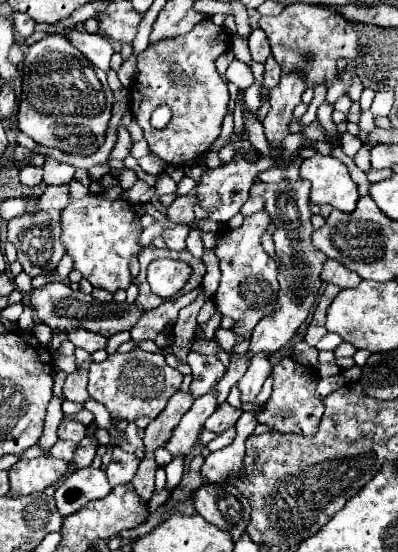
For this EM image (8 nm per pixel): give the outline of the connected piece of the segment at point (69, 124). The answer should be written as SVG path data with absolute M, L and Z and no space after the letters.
M47 35L27 49L17 121L35 143L73 155L93 155L105 141L111 103L113 91L105 81L105 71L95 69L65 35Z

